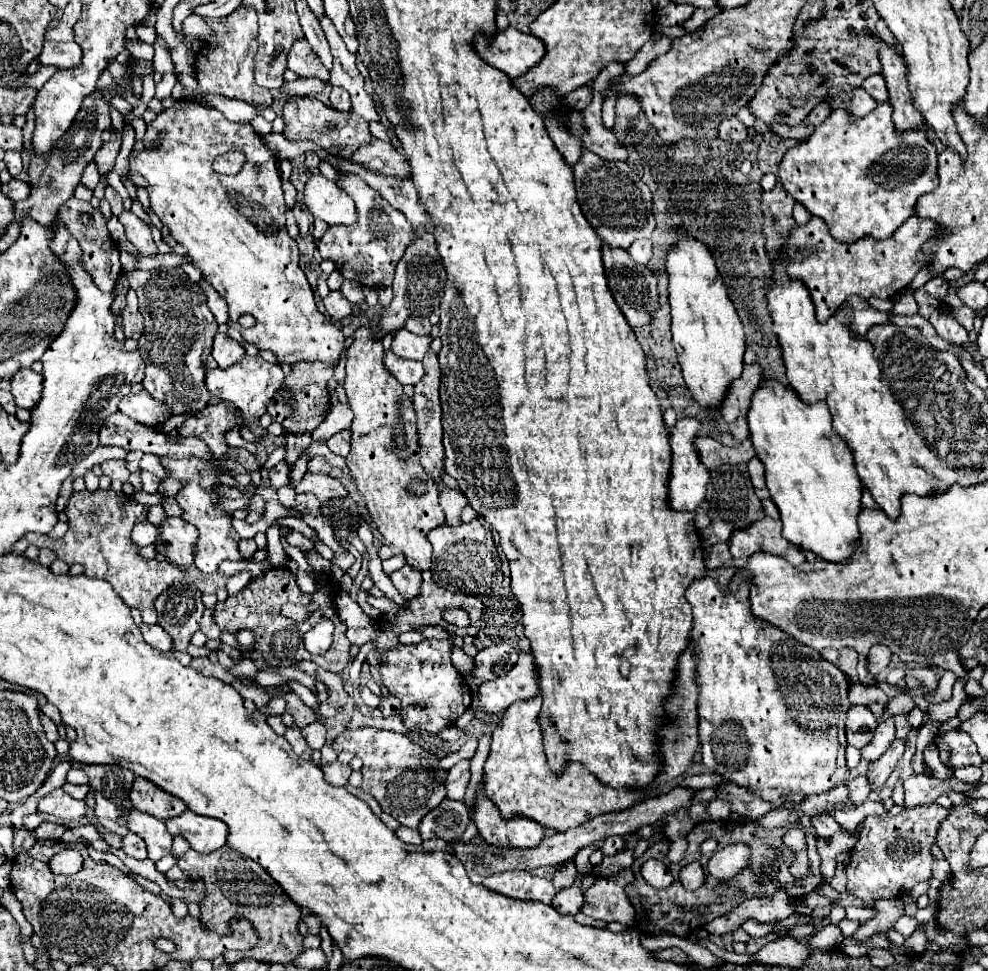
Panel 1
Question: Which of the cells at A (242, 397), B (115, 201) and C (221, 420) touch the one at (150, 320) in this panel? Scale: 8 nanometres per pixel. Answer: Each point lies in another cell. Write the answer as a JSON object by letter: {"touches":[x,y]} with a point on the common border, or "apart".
{"A":{"touches":[206,386]},"B":"apart","C":{"touches":[201,409]}}

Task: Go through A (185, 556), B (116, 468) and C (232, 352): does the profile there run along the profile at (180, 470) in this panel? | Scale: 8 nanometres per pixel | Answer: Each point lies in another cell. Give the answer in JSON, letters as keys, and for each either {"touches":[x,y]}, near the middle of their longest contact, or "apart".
{"A":{"touches":[195,539]},"B":"apart","C":"apart"}

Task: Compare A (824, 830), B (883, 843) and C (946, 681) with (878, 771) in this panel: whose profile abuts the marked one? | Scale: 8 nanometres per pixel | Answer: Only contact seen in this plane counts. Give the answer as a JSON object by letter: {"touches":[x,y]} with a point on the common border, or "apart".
{"A":"apart","B":"apart","C":"apart"}

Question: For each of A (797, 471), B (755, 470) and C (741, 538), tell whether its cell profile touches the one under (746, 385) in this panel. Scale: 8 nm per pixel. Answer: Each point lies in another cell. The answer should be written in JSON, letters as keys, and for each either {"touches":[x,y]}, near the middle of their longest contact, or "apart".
{"A":{"touches":[751,398]},"B":"apart","C":"apart"}

